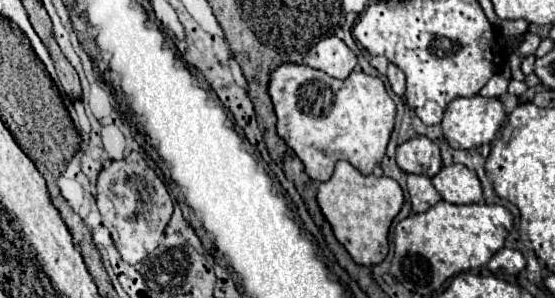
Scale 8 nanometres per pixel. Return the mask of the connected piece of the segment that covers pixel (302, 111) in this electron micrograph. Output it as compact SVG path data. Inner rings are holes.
M287 62L271 72L267 94L271 96L275 108L279 136L285 140L289 148L293 148L311 180L315 182L329 180L329 176L333 174L333 166L339 160L351 162L361 174L371 174L373 168L381 164L395 124L395 102L391 100L385 84L377 76L369 76L361 70L355 70L345 80L337 80L317 68Z

